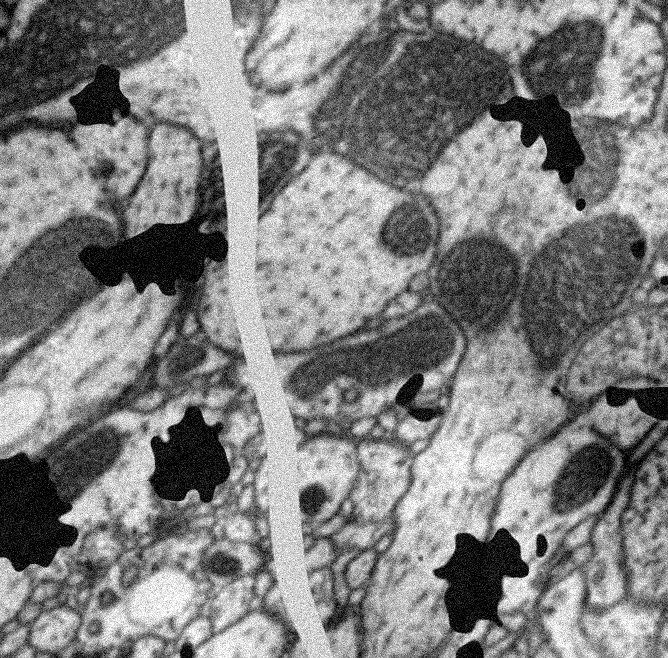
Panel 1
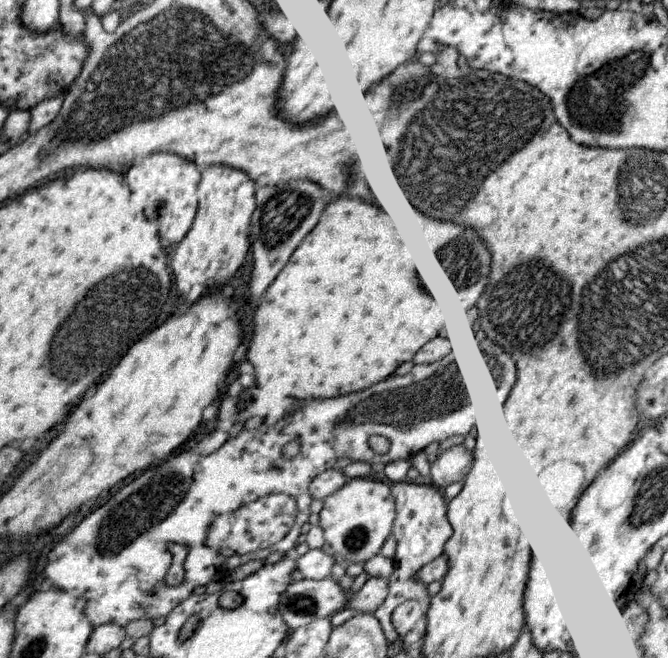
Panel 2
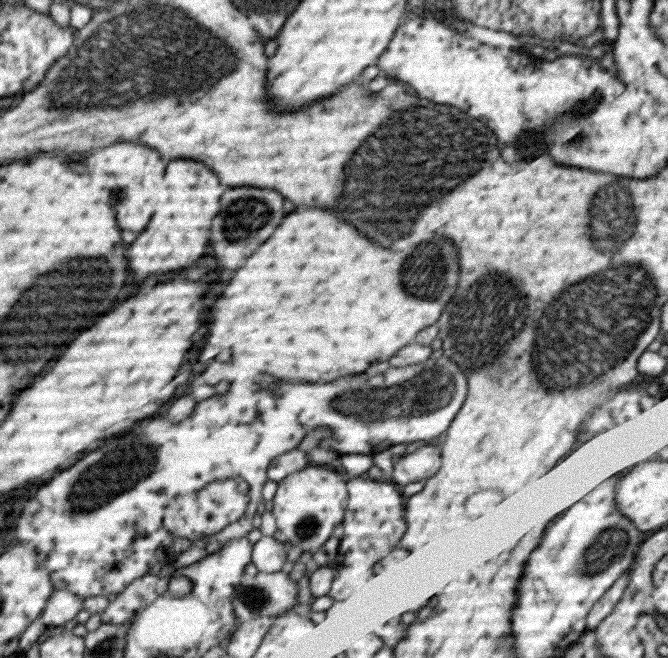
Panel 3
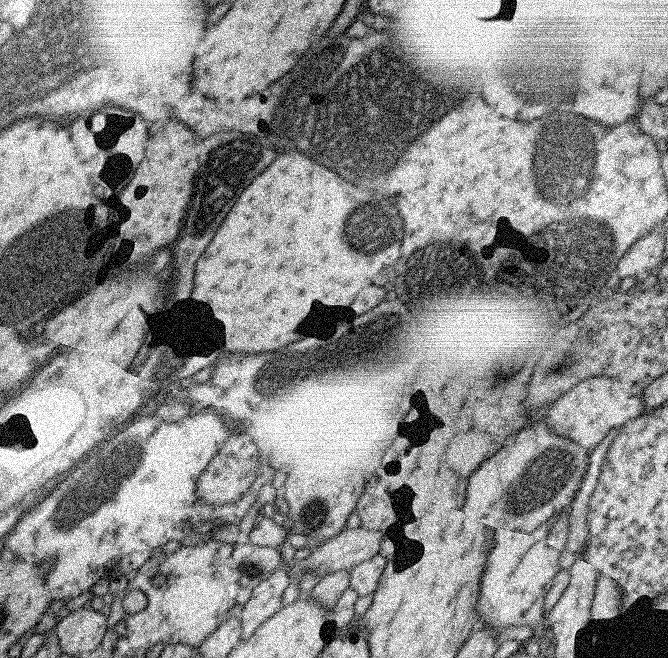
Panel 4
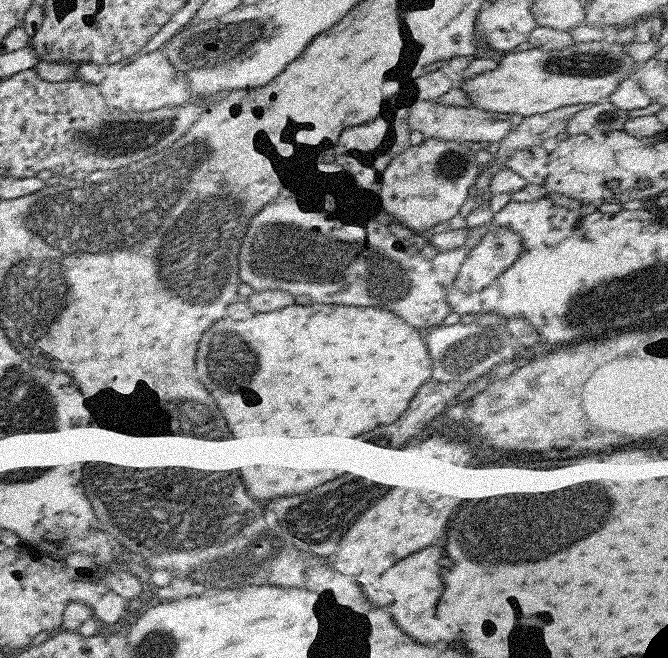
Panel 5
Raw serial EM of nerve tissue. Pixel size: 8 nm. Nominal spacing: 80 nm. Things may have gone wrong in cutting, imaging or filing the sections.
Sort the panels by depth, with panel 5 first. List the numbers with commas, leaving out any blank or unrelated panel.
5, 4, 1, 2, 3

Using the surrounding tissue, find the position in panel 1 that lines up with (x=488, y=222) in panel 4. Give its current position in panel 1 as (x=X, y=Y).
(x=517, y=227)

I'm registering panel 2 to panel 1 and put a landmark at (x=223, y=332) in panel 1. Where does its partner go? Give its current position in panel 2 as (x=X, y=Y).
(x=272, y=380)

